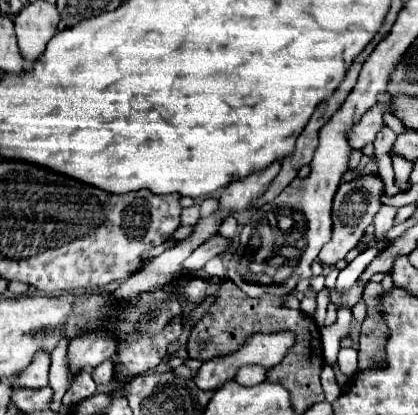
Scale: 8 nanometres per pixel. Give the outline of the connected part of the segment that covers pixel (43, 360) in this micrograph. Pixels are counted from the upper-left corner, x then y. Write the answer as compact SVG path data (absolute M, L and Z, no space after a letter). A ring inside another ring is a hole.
M36 354L36 358L32 360L32 366L28 366L28 370L24 370L24 374L14 378L12 390L48 386L48 368L50 368L50 356L48 354Z

